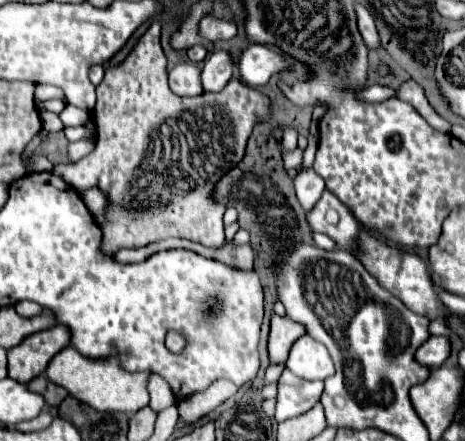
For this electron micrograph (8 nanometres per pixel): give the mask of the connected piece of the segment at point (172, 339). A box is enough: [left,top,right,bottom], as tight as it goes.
[166,331,186,353]

